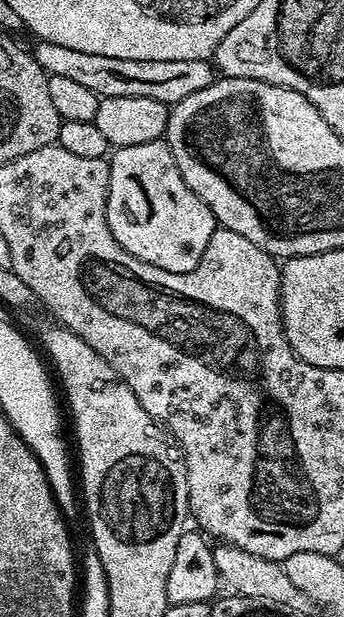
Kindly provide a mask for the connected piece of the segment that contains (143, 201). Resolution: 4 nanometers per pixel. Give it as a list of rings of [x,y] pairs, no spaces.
[[[167,141],[130,144],[113,149],[108,164],[108,207],[110,232],[130,256],[166,272],[185,274],[198,268],[210,236],[218,223],[210,208],[182,180]]]

